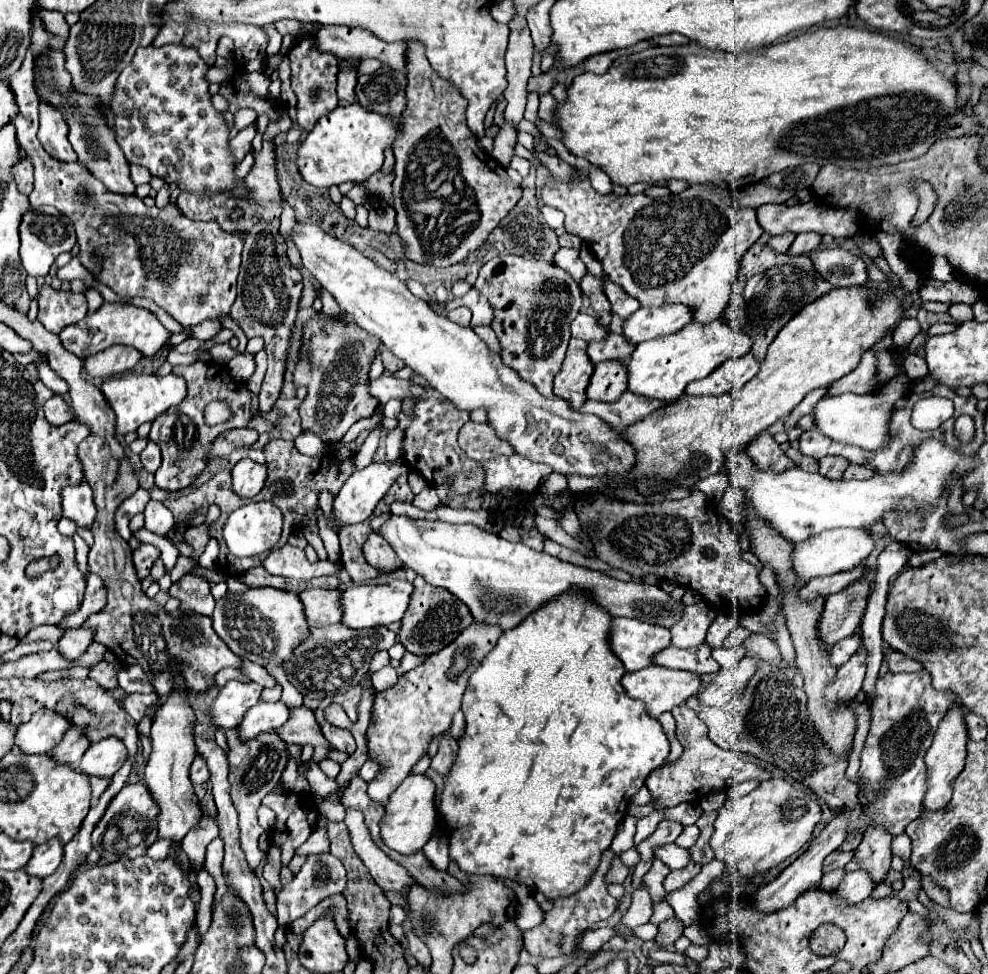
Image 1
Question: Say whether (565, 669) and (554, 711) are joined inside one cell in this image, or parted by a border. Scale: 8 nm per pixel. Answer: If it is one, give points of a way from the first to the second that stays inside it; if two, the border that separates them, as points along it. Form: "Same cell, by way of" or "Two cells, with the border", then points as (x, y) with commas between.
Same cell, by way of (560, 690)

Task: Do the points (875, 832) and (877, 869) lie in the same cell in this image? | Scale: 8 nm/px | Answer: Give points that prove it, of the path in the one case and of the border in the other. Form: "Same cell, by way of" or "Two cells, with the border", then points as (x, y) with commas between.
Same cell, by way of (879, 854)

